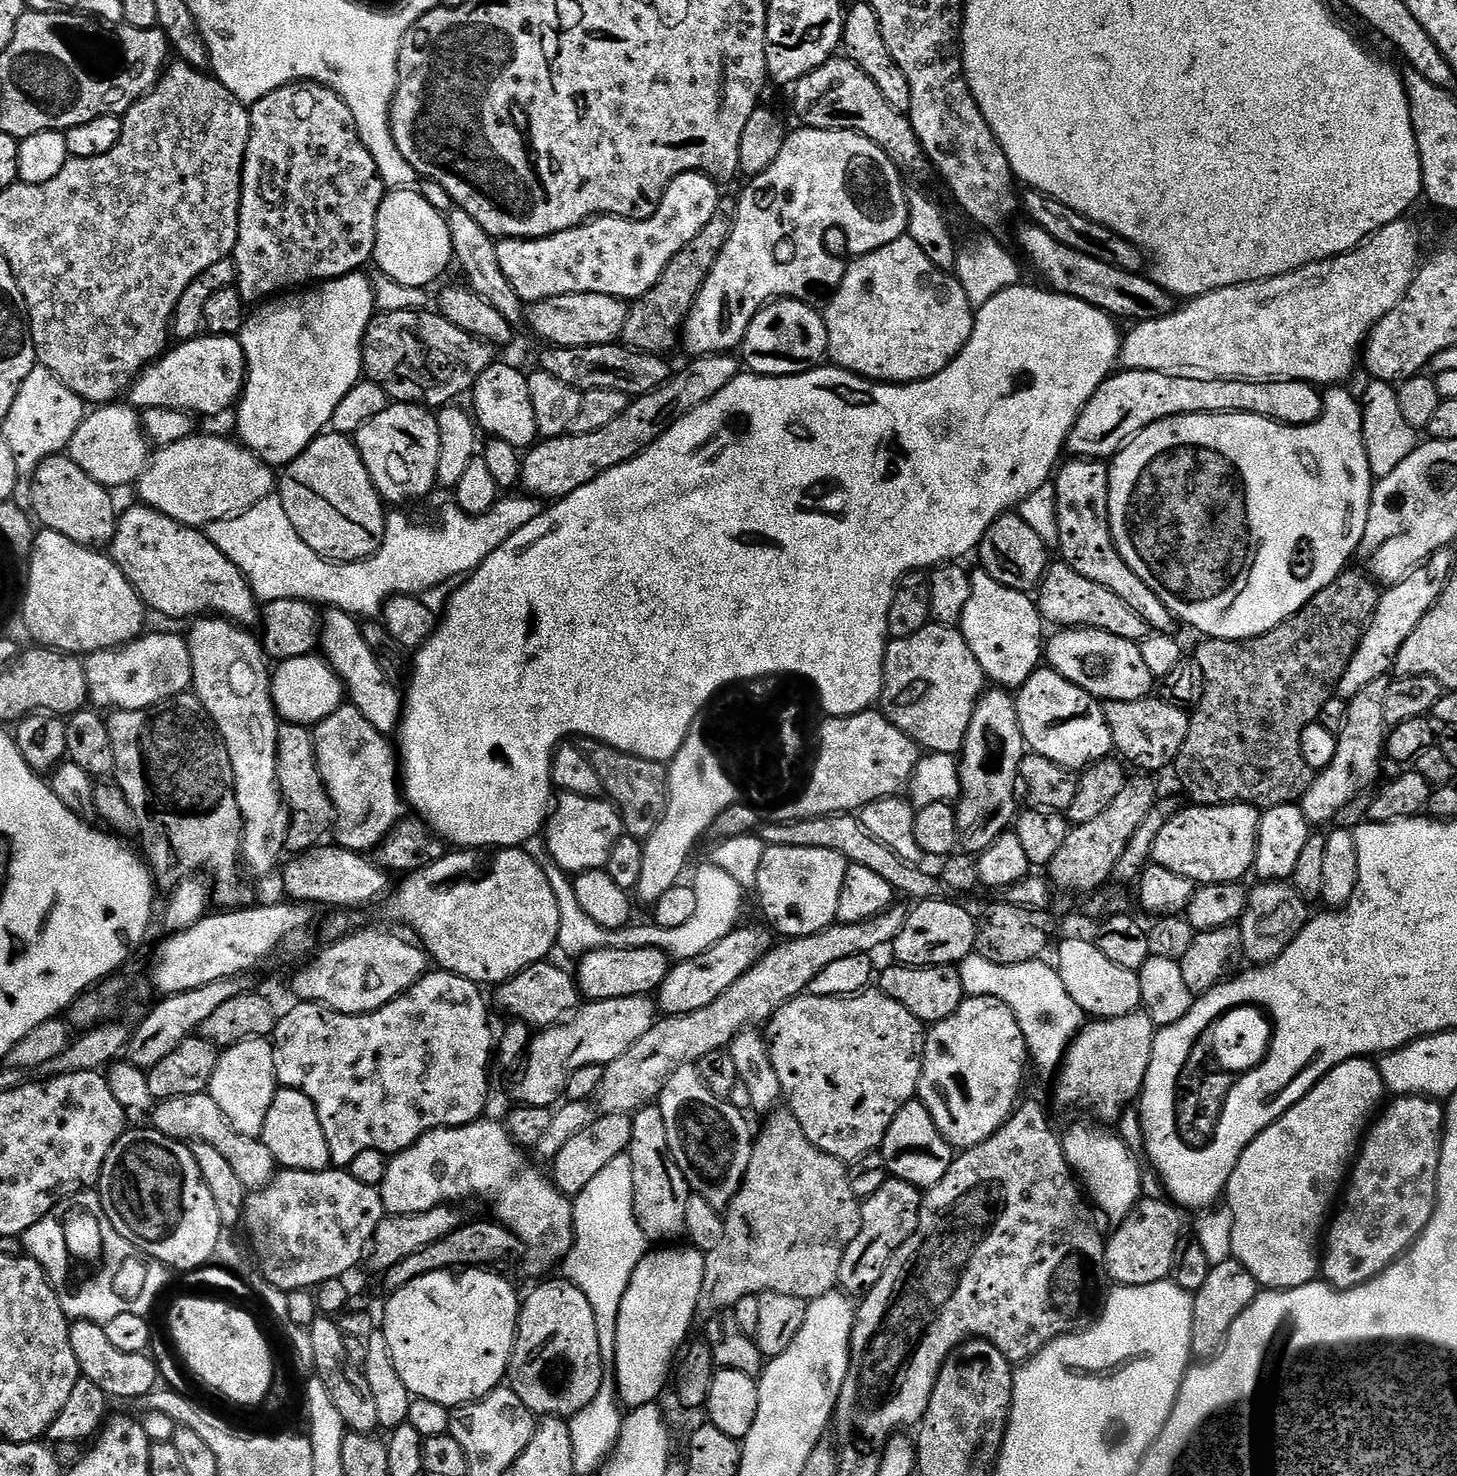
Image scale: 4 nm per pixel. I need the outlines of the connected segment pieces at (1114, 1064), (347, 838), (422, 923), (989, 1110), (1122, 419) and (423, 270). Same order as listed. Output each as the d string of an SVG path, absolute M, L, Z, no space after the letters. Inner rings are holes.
M1142 1010L1085 1023L1068 1045L1055 1077L1057 1102L1064 1108L1089 1108L1097 1116L1097 1121L1112 1126L1115 1120L1123 1117L1131 1105L1128 1103L1131 1100L1133 1103L1144 1088L1157 1031L1150 1014Z
M351 702L341 704L338 710L334 710L334 714L322 718L314 726L312 741L316 747L318 770L334 813L334 840L348 851L371 853L406 816L406 800L402 795L402 780L398 775L398 756L393 745L392 748L388 745L388 740L385 733L374 730L374 726L366 722L366 718Z
M523 847L519 848L501 848L495 853L496 856L488 864L488 873L481 880L460 880L460 856L461 853L456 850L449 851L440 861L434 861L427 868L418 869L416 872L409 872L403 877L404 880L400 885L395 885L394 891L387 897L388 908L392 911L392 916L396 920L401 920L405 924L405 929L413 928L417 932L419 943L422 945L425 952L433 961L436 960L441 969L445 972L453 972L467 980L473 980L474 983L481 986L495 986L505 984L510 978L514 978L522 970L526 970L530 966L547 961L548 956L557 947L557 938L559 930L559 910L558 902L555 898L553 890L551 890L550 882L547 881L546 874L543 873L543 868L524 851Z
M969 996L942 1022L931 1025L924 1038L924 1069L920 1075L918 1099L926 1106L934 1126L956 1150L967 1150L986 1142L1012 1117L1021 1103L1020 1087L1024 1084L1024 1067L1030 1057L1018 1018L998 998Z
M1120 370L1109 376L1094 394L1094 398L1090 398L1078 422L1074 422L1066 448L1076 458L1107 461L1133 436L1146 430L1146 426L1171 416L1189 416L1195 412L1241 412L1265 416L1267 420L1288 424L1291 428L1301 428L1313 424L1323 409L1321 389L1315 384L1307 384L1305 380L1198 382L1198 378Z
M389 191L378 210L374 264L402 286L427 289L454 260L445 213L426 202L423 191Z

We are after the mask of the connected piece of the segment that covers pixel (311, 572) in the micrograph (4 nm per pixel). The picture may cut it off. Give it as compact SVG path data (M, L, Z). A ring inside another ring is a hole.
M276 494L262 498L262 502L250 506L250 510L242 514L231 516L229 520L219 520L207 525L206 535L210 542L214 542L214 546L218 546L218 550L222 550L222 554L226 554L226 558L230 558L230 562L234 562L234 566L238 566L240 573L248 579L257 601L269 604L279 600L307 600L317 606L337 608L357 618L376 618L383 613L385 602L392 596L416 596L446 582L456 574L468 576L475 572L479 564L486 562L486 558L490 558L490 554L494 554L494 550L498 550L498 546L506 542L506 538L518 534L522 526L534 522L534 518L538 518L542 510L541 501L526 494L512 495L516 494L508 494L497 500L496 505L481 516L471 516L461 508L449 506L444 512L444 528L412 524L410 517L400 513L403 511L389 511L382 546L373 556L367 556L364 560L326 560L310 550L310 546L306 546L306 542L298 538L298 530L294 530L286 514L286 506L282 506L279 495Z

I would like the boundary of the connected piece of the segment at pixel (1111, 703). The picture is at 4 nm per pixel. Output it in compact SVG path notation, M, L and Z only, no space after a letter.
M1145 698L1142 700L1105 700L1103 701L1104 713L1106 714L1106 726L1110 726L1110 734L1112 735L1113 749L1129 765L1133 764L1133 769L1139 770L1144 774L1157 774L1163 768L1171 769L1176 763L1178 754L1182 750L1182 742L1186 742L1186 734L1188 733L1189 713L1178 706L1170 706L1162 698Z

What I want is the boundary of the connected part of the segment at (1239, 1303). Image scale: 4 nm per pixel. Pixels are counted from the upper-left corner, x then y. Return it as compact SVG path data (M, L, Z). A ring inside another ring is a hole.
M1231 1258L1221 1264L1211 1266L1206 1282L1202 1283L1192 1296L1192 1354L1196 1358L1211 1358L1224 1346L1228 1332L1234 1322L1254 1303L1258 1295L1258 1285L1254 1274L1246 1270L1240 1261Z

